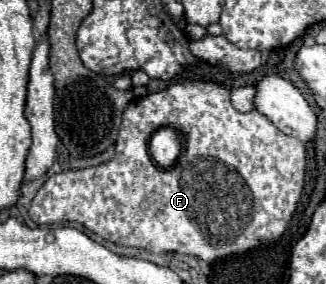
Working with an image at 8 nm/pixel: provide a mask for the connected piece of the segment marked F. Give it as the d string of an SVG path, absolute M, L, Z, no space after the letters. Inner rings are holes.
M176 81L172 85L168 85L164 91L160 93L152 93L146 95L138 101L132 101L124 115L122 115L122 125L120 125L120 133L116 139L116 155L112 161L92 167L92 169L82 169L82 171L62 171L58 175L52 175L36 193L32 205L30 205L30 219L38 225L46 225L46 223L62 223L62 221L76 221L82 223L86 229L90 229L92 233L100 235L106 241L112 241L116 245L130 245L130 247L142 247L152 254L177 253L198 257L202 262L214 263L216 259L220 259L222 255L236 255L242 253L250 247L256 247L258 243L264 241L274 241L280 239L282 233L286 231L292 213L296 209L296 203L300 199L302 187L304 187L304 173L306 173L306 157L304 157L304 143L296 137L288 137L284 135L280 129L276 129L264 115L252 111L252 113L238 113L232 105L230 105L230 91L226 91L224 87L216 87L214 83L202 83L202 81ZM158 127L178 127L184 135L186 135L186 151L180 159L180 163L172 169L158 169L148 153L148 139L150 135L158 129Z

